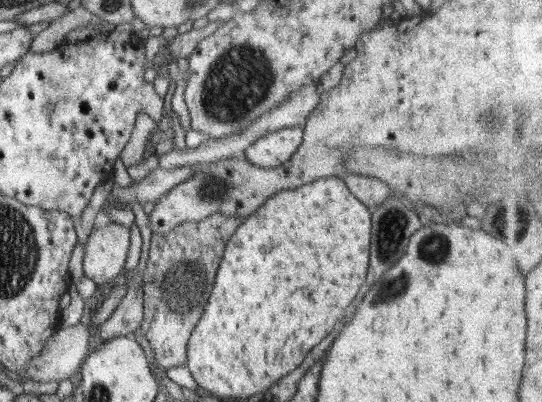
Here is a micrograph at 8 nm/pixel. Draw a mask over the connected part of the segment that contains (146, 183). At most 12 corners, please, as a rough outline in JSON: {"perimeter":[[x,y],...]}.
{"perimeter":[[192,165],[154,169],[130,188],[112,187],[110,203],[142,208],[193,176]]}

